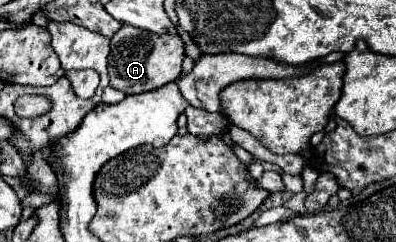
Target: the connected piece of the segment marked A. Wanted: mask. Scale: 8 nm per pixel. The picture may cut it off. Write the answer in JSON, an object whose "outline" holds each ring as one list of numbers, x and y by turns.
{"outline":[[123,25,111,39,109,53,109,79,111,87,125,95,137,95,151,89,159,89,181,75,185,45,179,35,151,35,149,31]]}

